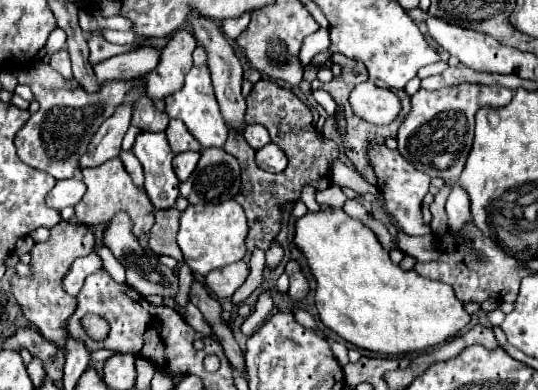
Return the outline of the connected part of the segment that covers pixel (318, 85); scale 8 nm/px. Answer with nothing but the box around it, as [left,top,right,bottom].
[314,79,410,185]

